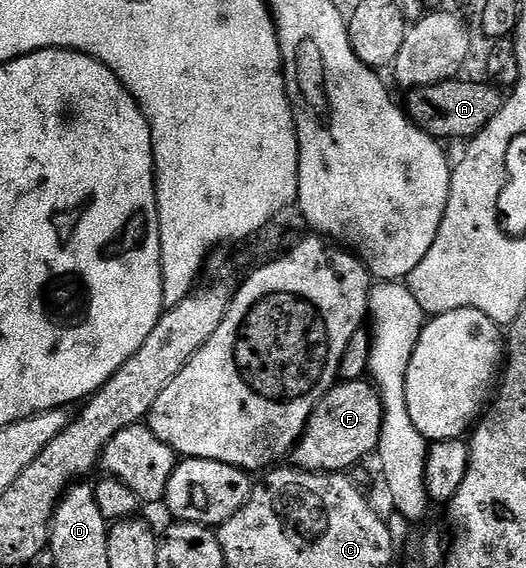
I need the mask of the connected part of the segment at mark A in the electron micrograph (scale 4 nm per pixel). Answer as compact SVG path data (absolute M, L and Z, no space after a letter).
M457 77L427 87L413 88L409 92L410 107L408 106L411 121L439 141L473 139L482 132L484 125L488 125L488 121L492 121L492 117L496 117L496 113L500 113L504 102L503 92L497 86L481 82L469 83L464 77Z

